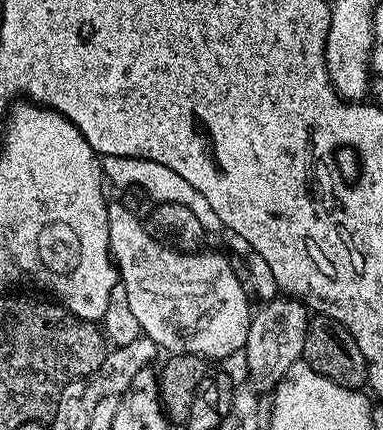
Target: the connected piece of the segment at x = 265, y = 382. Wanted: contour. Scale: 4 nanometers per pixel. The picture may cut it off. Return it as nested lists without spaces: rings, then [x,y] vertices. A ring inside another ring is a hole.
[[[280,295],[273,301],[260,304],[254,310],[242,356],[247,357],[247,373],[251,376],[250,384],[256,390],[274,390],[285,375],[285,371],[289,371],[293,363],[301,360],[308,320],[307,306],[302,301],[286,295]]]

